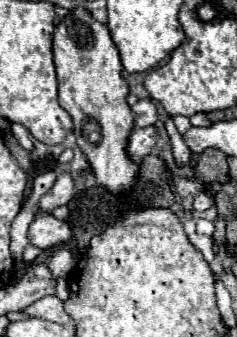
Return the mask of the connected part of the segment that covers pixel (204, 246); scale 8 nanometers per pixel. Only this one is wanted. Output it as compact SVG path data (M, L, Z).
M184 212L184 214L182 214L182 222L184 222L184 230L186 230L190 242L202 252L204 260L210 264L210 262L214 260L214 250L212 250L212 240L210 240L210 236L198 236L198 234L196 234L196 230L194 230L196 224L192 222L192 212Z

